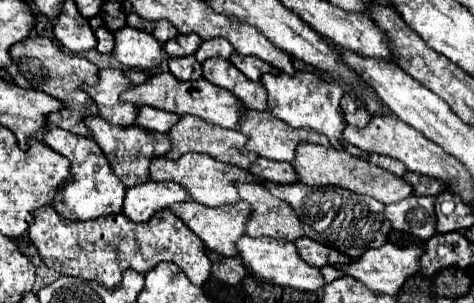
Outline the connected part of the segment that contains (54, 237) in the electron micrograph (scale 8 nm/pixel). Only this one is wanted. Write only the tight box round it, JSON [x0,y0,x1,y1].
[28,205,210,287]

